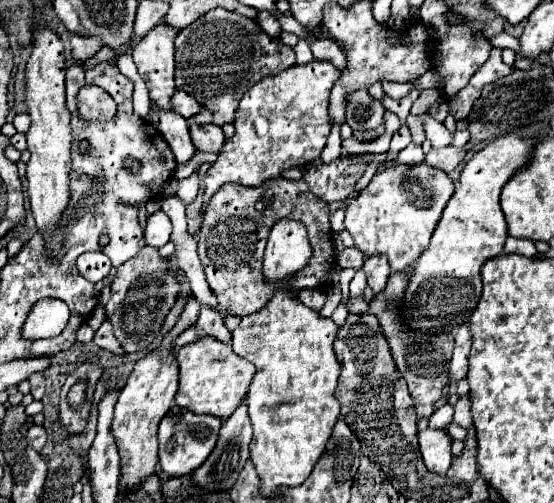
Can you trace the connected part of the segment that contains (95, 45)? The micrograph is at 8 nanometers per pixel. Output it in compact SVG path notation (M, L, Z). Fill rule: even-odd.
M72 34L70 36L70 44L73 50L73 63L83 63L92 58L104 44L100 44L100 40L90 40L90 38L84 38L84 36L76 36Z

